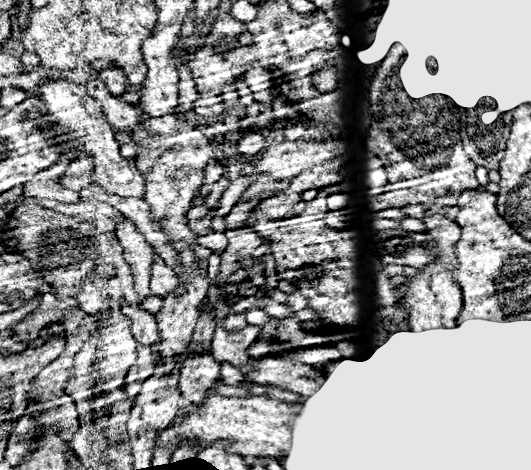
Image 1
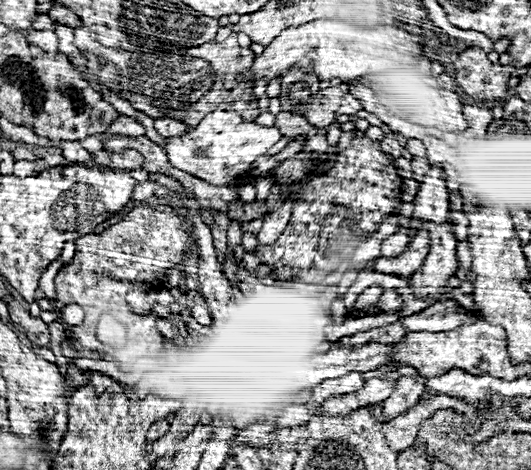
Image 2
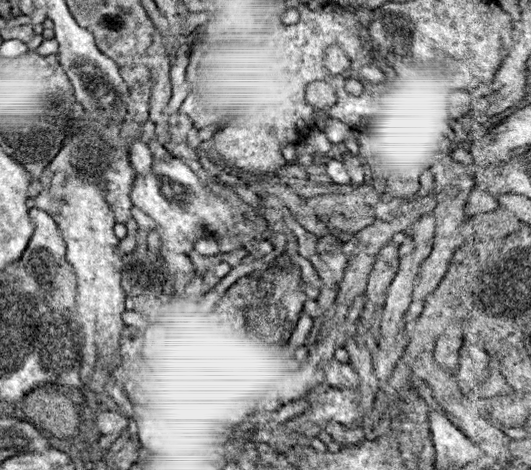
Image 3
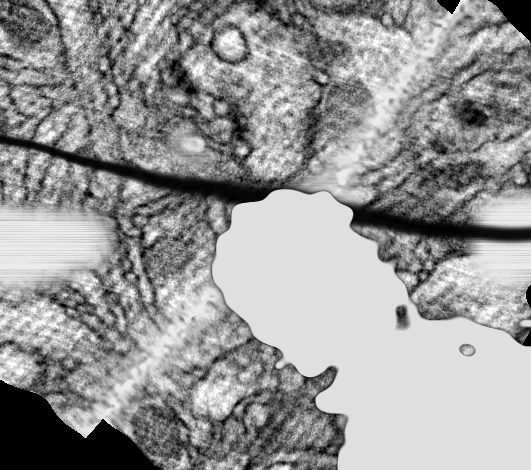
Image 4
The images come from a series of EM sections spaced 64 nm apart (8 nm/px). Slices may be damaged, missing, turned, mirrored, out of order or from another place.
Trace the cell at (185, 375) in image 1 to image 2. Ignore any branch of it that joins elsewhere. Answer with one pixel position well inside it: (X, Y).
(442, 316)

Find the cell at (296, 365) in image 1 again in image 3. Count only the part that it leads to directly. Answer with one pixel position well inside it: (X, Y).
(343, 407)

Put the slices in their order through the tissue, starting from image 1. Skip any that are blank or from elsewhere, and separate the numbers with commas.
1, 2, 4, 3

